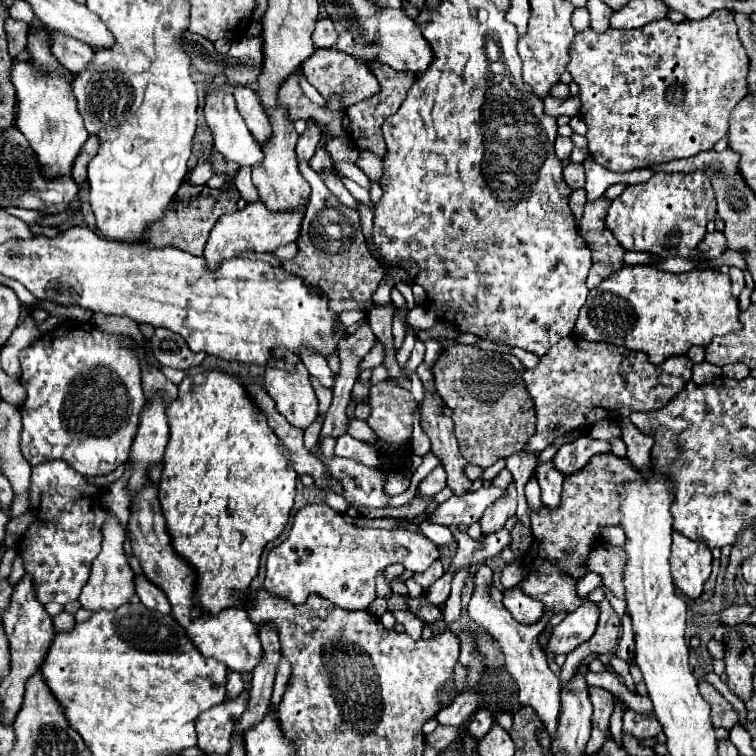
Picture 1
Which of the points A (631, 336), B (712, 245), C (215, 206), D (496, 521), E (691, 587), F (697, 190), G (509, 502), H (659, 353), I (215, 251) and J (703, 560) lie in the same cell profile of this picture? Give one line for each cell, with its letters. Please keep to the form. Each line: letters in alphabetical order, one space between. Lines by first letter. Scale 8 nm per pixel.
A H
B
C
D G
E J
F
I

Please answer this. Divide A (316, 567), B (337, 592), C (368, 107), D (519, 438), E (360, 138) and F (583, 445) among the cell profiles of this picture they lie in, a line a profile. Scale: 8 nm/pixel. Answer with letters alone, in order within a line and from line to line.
A B
C E
D
F

